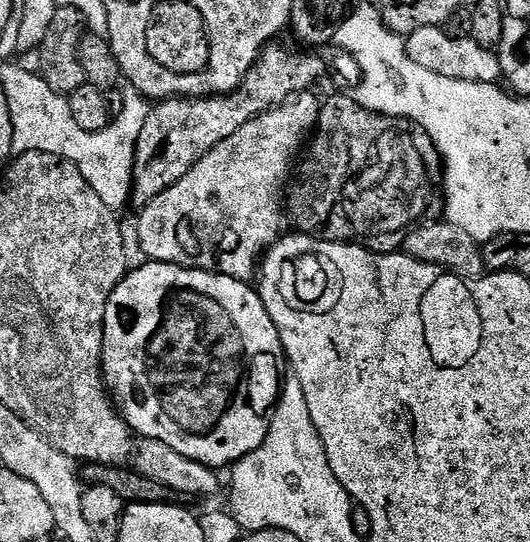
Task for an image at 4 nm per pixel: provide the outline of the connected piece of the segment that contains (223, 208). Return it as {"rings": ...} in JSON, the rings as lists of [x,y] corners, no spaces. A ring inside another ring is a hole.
{"rings":[[[303,93],[283,103],[282,106],[275,107],[272,111],[266,111],[264,114],[256,116],[248,125],[244,125],[236,133],[232,133],[232,137],[228,137],[223,143],[216,145],[216,149],[212,149],[190,172],[184,177],[180,177],[180,181],[176,181],[168,189],[164,189],[164,193],[160,193],[148,206],[141,208],[139,215],[142,216],[138,219],[138,243],[142,246],[143,253],[146,254],[145,258],[155,263],[171,263],[177,267],[190,267],[193,271],[213,271],[216,275],[227,275],[233,279],[241,279],[243,281],[253,280],[252,277],[254,275],[255,278],[256,268],[259,266],[264,252],[273,247],[283,234],[284,191],[282,195],[282,186],[285,185],[286,178],[288,178],[287,183],[291,178],[292,168],[295,166],[296,160],[303,150],[304,142],[302,143],[302,138],[304,138],[305,135],[307,138],[308,132],[318,122],[319,106],[320,99],[317,99],[314,93]]]}

